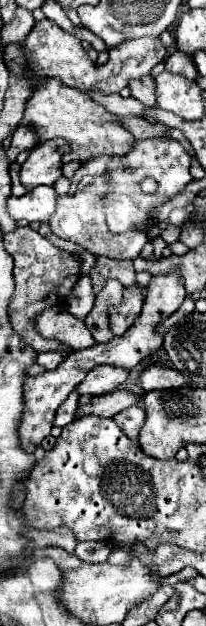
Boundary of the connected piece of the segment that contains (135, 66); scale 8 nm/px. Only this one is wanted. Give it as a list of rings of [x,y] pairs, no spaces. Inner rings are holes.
[[[42,19],[34,25],[34,29],[30,31],[30,35],[24,41],[24,47],[26,47],[28,67],[32,69],[34,75],[38,75],[38,77],[56,77],[64,85],[76,87],[80,91],[100,89],[104,93],[120,93],[120,89],[126,87],[132,77],[148,75],[150,69],[156,63],[164,61],[164,57],[166,57],[166,49],[162,47],[160,39],[144,37],[144,39],[134,39],[130,43],[122,43],[122,47],[110,49],[108,63],[104,63],[100,67],[100,65],[90,61],[88,53],[84,51],[84,47],[80,45],[80,41],[74,35],[60,29],[50,19]],[[140,51],[144,51],[144,53],[140,53]]]

